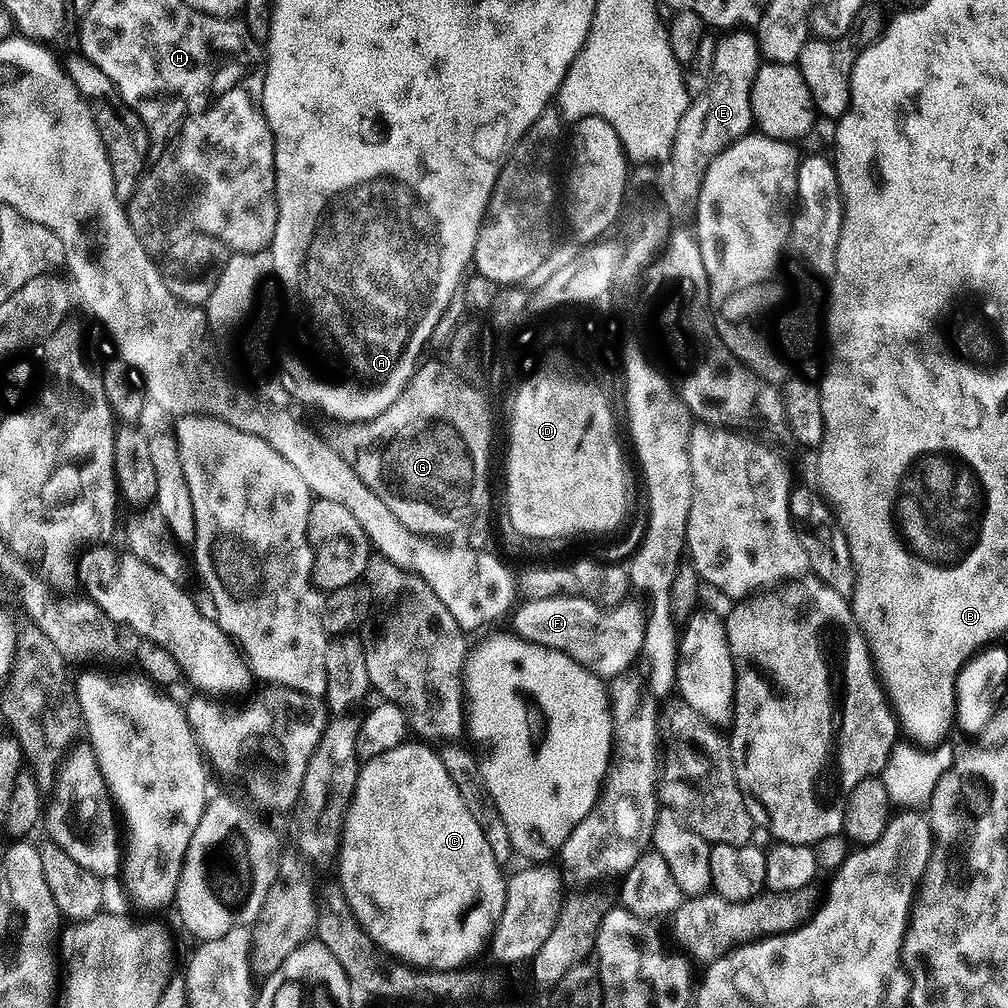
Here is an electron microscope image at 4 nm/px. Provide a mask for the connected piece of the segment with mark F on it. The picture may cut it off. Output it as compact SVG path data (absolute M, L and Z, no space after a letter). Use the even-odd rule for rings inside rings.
M561 594L546 599L530 598L513 611L510 621L513 633L521 640L532 641L574 658L603 680L625 673L644 647L645 607L629 598L611 609L604 609L578 594ZM523 604L523 605L522 605Z

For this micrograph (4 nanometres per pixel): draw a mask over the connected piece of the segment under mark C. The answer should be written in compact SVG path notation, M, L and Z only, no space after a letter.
M405 742L394 746L394 750L386 750L386 754L378 754L378 758L363 761L361 770L356 776L356 785L348 813L344 819L344 829L340 832L340 850L336 867L340 870L340 888L344 891L344 900L348 903L351 919L356 920L370 934L370 938L381 953L393 956L393 961L401 965L409 965L416 970L454 971L471 965L471 960L485 951L492 937L493 928L499 922L504 908L506 872L496 861L490 845L486 843L478 822L466 810L466 802L462 802L462 794L458 794L458 786L446 774L446 766L442 766L439 751L434 747L427 748L427 743Z

